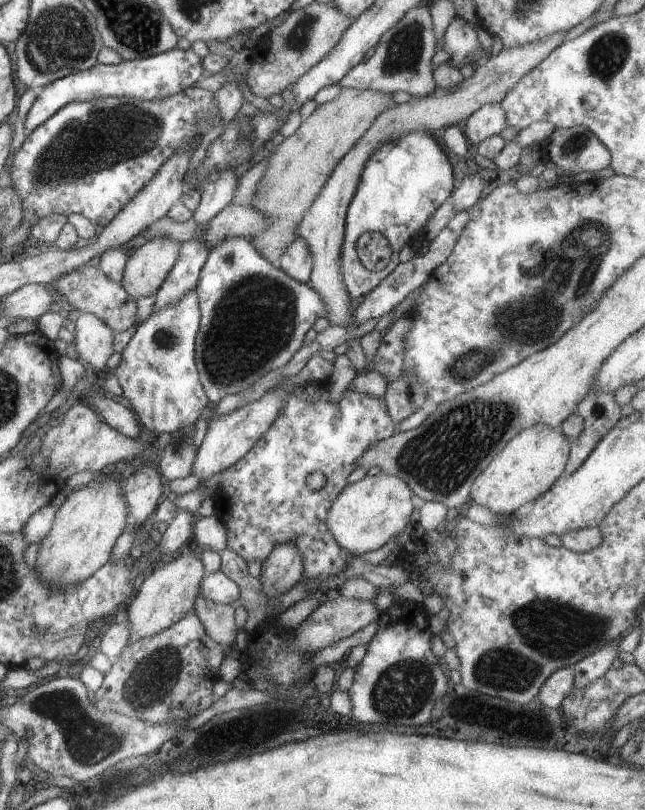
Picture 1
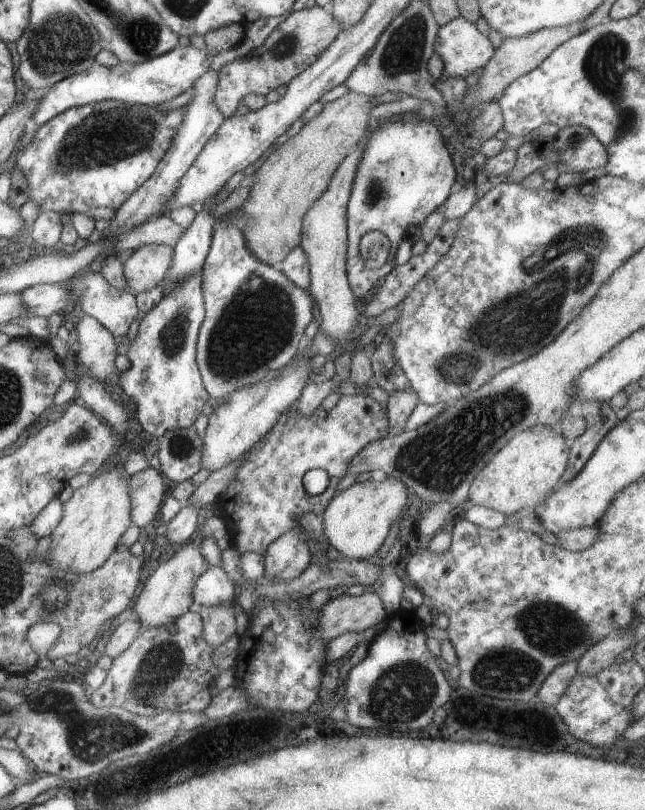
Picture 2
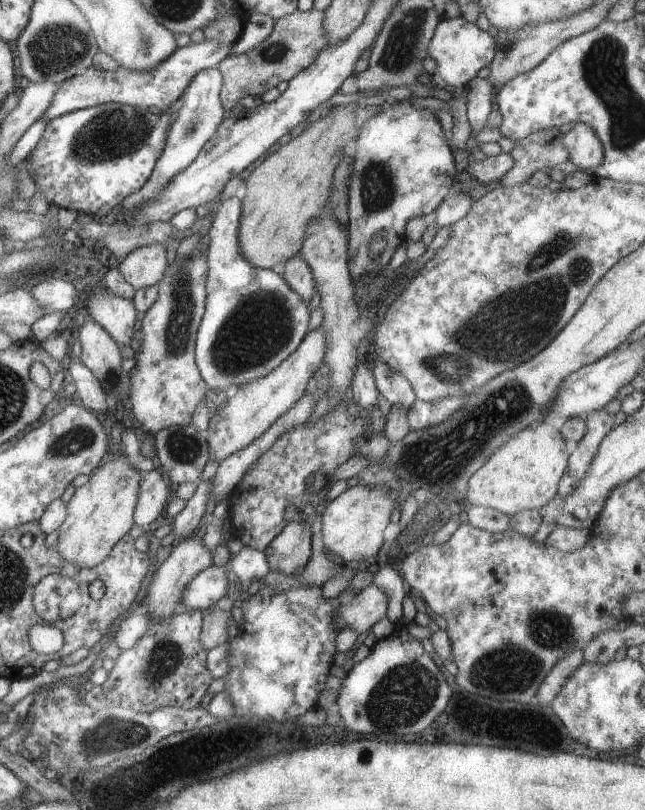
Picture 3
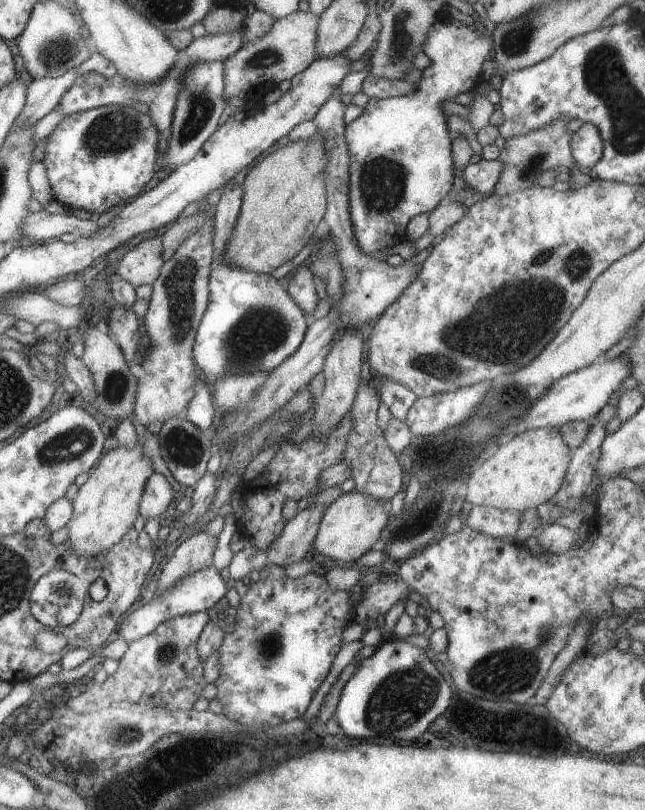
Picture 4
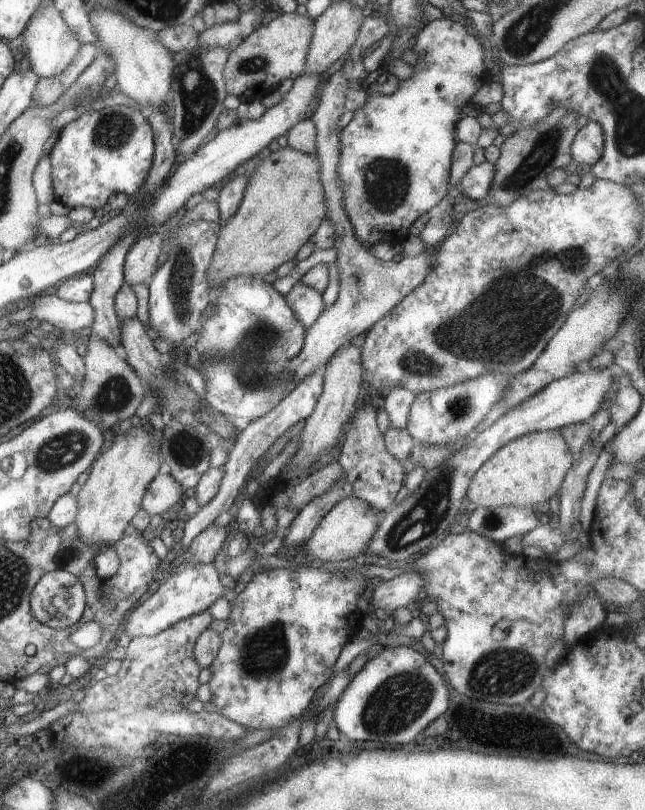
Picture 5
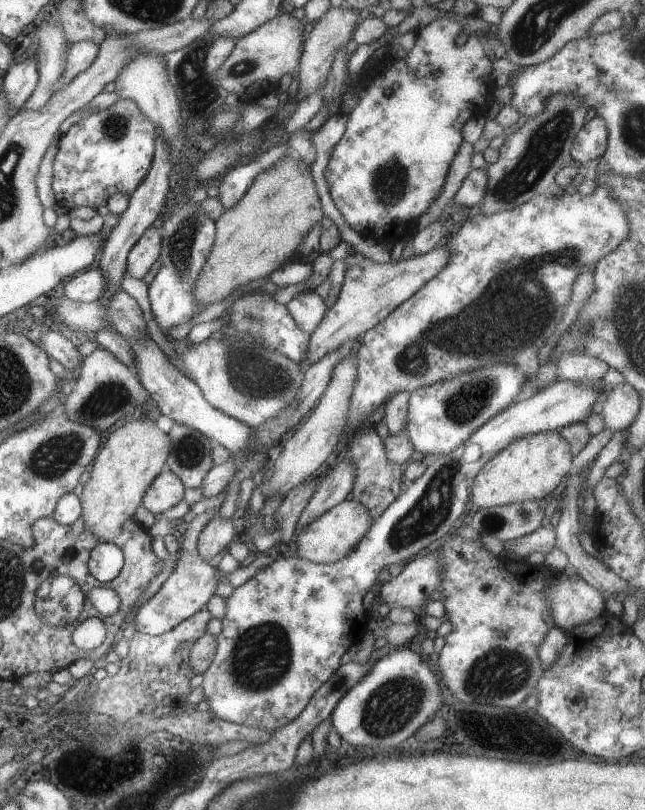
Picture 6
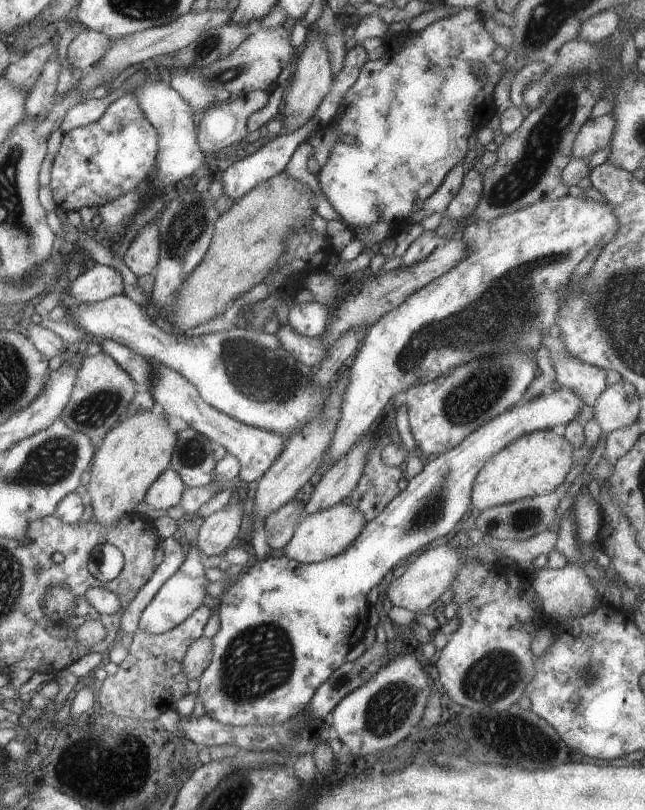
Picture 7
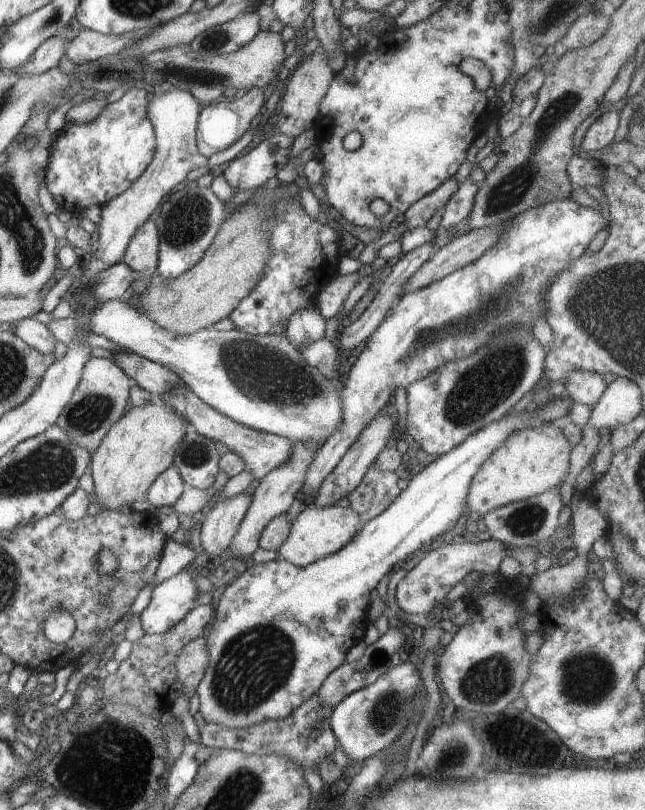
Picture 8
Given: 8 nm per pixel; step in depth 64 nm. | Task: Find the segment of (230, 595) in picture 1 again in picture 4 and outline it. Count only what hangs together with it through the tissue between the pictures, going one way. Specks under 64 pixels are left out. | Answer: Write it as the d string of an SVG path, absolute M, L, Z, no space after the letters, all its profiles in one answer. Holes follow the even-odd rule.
M214 566L200 569L193 575L184 577L178 581L172 588L169 588L162 596L154 596L148 604L138 608L129 616L123 618L120 624L120 630L116 637L122 636L128 644L154 632L154 629L164 621L185 614L195 613L198 611L207 611L213 607L228 591L226 575L218 571Z

